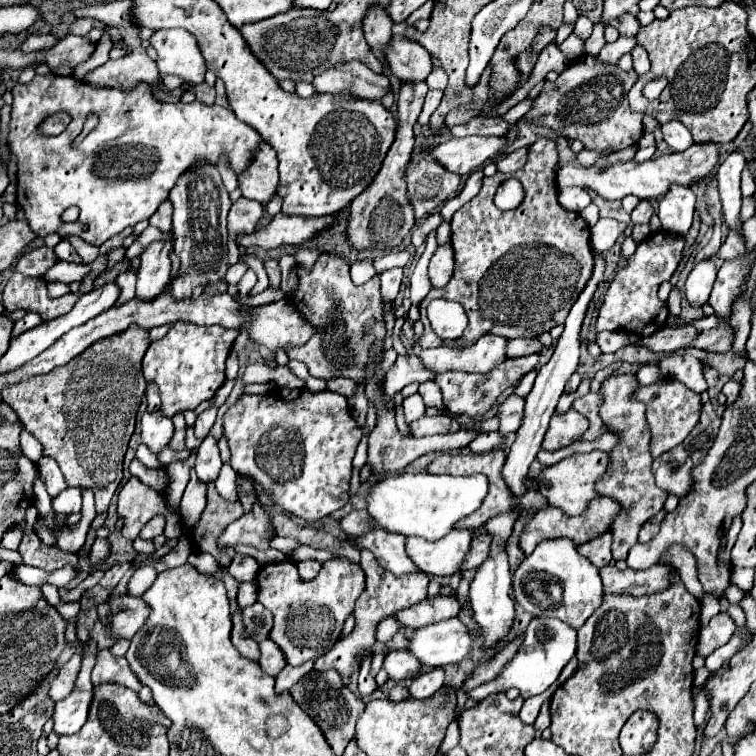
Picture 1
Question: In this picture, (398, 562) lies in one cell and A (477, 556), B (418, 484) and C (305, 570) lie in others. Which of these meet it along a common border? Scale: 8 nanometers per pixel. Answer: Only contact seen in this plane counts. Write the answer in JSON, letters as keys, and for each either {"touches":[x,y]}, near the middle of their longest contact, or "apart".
{"A":"apart","B":{"touches":[388,529]},"C":"apart"}

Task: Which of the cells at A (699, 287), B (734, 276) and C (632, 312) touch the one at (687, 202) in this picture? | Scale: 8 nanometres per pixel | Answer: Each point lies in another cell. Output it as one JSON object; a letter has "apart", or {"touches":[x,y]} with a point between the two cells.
{"A":"apart","B":"apart","C":{"touches":[672,232]}}

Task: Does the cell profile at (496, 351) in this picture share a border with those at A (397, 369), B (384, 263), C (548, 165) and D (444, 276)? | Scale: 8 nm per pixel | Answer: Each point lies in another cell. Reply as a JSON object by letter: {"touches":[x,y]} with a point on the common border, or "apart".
{"A":{"touches":[424,368]},"B":"apart","C":{"touches":[467,347]},"D":"apart"}

